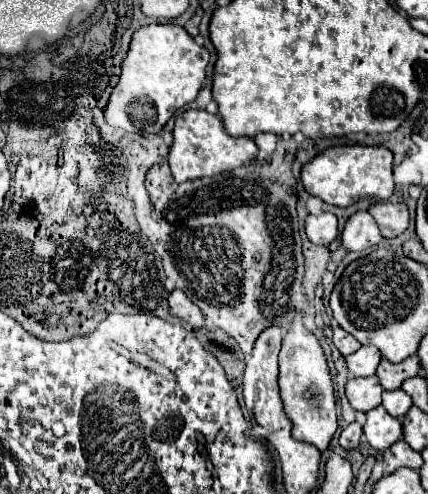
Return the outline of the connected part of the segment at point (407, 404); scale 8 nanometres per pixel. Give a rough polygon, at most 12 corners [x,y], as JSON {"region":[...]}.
{"region":[[384,391],[382,407],[396,419],[412,407],[402,391]]}

